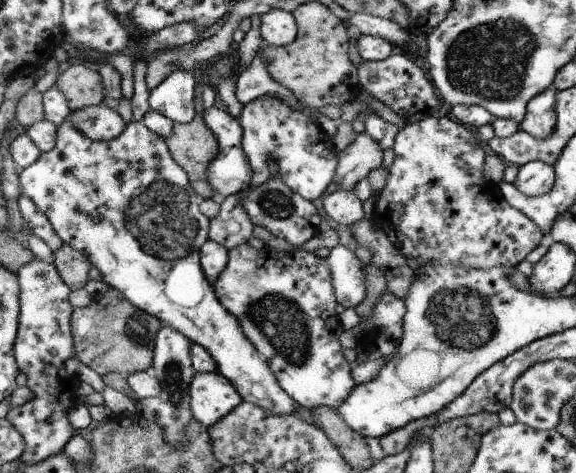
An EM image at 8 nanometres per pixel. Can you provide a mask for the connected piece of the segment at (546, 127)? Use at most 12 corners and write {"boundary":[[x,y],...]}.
{"boundary":[[551,86],[530,100],[523,131],[541,140],[555,132]]}

